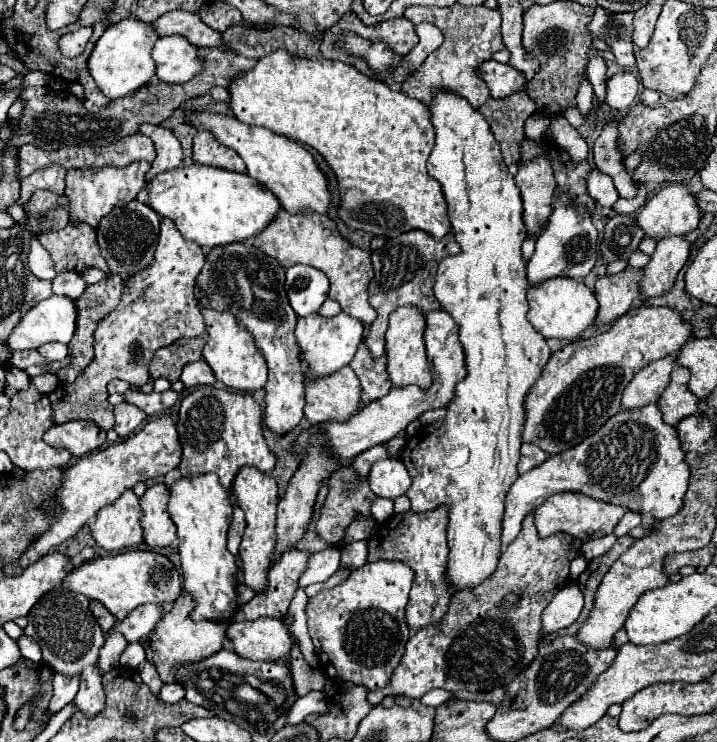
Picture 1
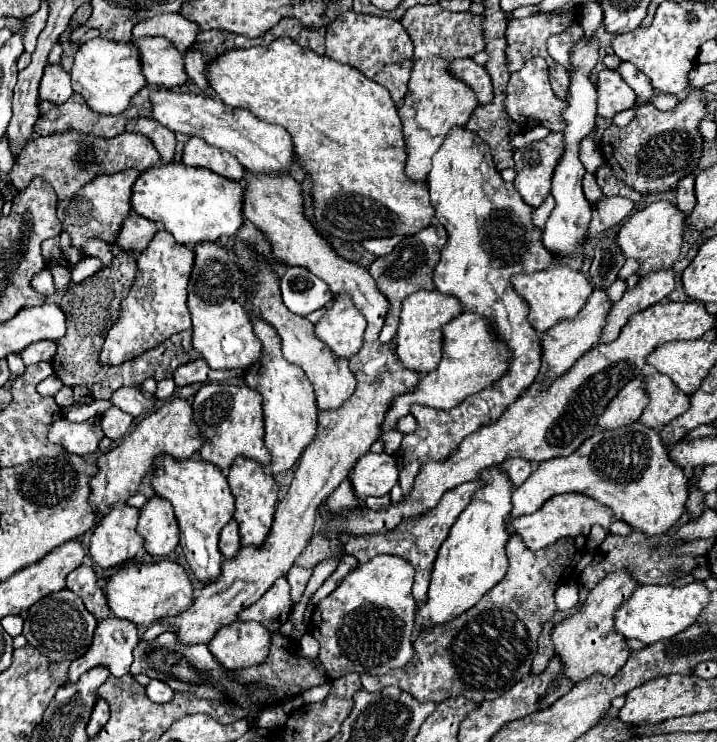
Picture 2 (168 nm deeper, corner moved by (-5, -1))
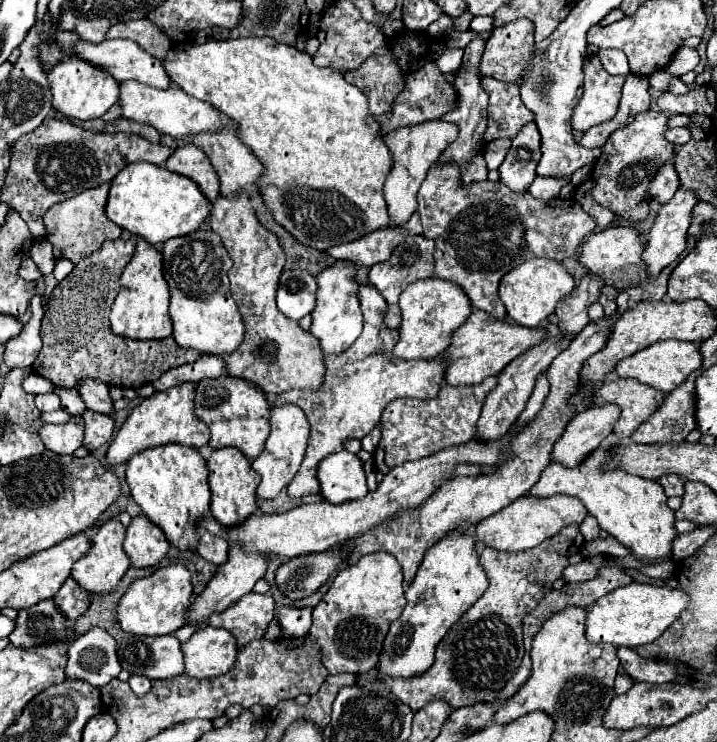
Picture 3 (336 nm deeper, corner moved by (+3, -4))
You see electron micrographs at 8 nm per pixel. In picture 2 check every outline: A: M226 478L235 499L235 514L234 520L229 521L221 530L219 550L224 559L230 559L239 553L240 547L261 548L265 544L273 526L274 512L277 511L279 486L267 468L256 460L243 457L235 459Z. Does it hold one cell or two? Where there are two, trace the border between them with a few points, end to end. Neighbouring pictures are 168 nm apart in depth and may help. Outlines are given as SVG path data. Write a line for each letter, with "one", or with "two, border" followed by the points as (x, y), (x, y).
A: two, border (234, 520), (238, 524), (240, 546)

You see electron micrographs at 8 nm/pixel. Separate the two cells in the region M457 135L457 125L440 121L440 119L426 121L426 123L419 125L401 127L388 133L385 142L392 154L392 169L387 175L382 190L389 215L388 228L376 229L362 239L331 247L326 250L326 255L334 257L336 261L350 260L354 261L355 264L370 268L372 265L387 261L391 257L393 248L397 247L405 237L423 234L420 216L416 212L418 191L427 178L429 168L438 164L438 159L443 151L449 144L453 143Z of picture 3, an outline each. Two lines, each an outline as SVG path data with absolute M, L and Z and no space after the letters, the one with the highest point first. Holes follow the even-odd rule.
M437 119L426 121L419 125L401 127L388 133L385 142L392 154L392 169L385 180L383 198L386 201L389 215L388 228L405 225L418 206L418 191L427 178L427 172L432 165L438 164L438 159L445 148L453 143L458 135L457 125Z
M415 212L401 227L376 229L362 239L331 247L326 250L326 255L334 257L336 261L350 260L370 268L372 265L387 261L391 257L393 248L397 247L405 237L421 234L423 226L419 213Z

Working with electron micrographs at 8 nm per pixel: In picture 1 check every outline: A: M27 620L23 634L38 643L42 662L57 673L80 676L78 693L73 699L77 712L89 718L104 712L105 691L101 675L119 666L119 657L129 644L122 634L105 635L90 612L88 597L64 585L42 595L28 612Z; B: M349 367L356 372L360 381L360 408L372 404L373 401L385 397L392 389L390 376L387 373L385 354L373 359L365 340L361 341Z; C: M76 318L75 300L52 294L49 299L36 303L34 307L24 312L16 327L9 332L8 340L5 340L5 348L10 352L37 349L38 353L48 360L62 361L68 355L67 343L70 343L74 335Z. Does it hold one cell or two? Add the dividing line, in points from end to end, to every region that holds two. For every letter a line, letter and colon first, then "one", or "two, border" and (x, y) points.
A: two, border (106, 635), (96, 660), (97, 670), (101, 674)
B: one
C: two, border (66, 344), (58, 341), (44, 342), (37, 350)

